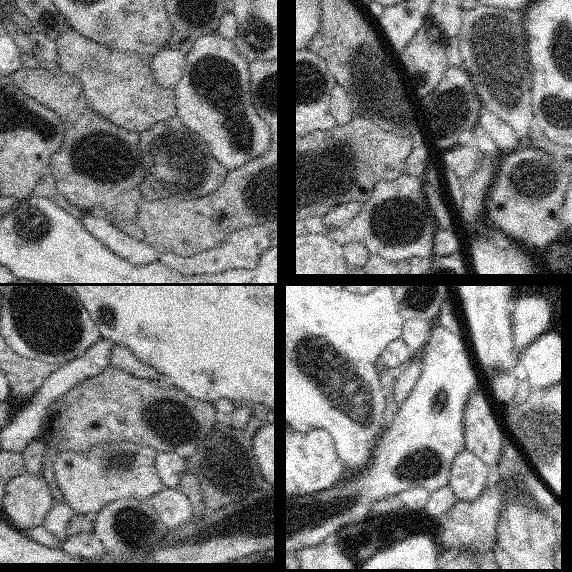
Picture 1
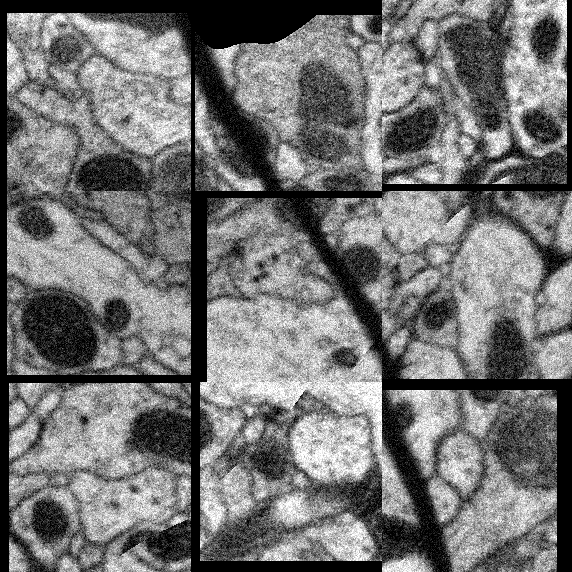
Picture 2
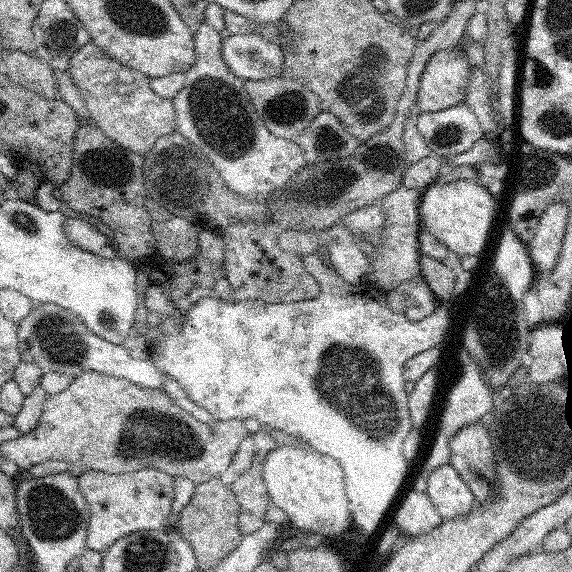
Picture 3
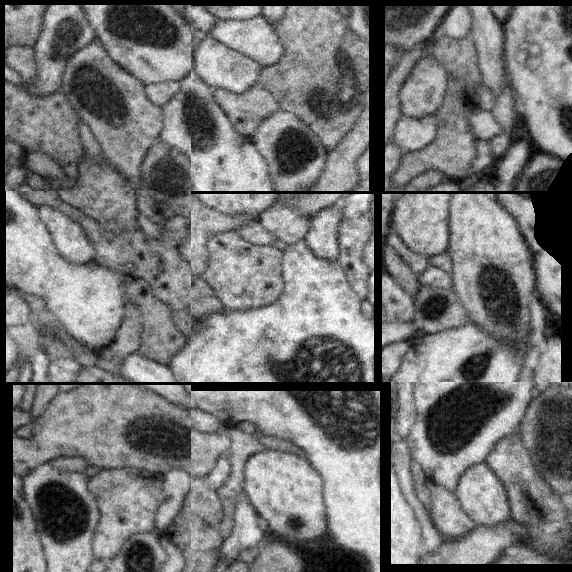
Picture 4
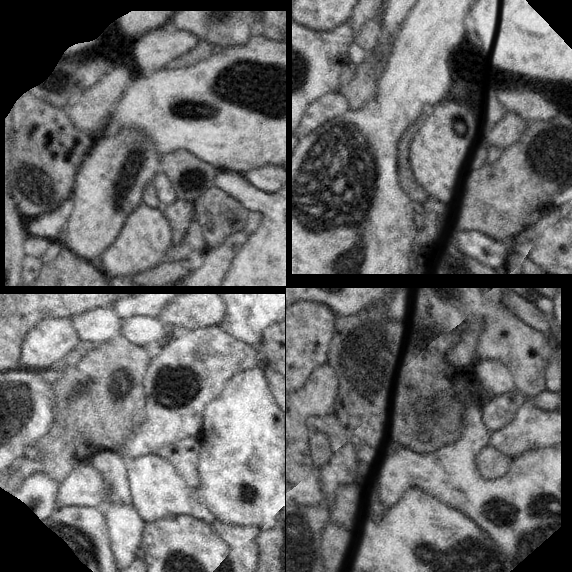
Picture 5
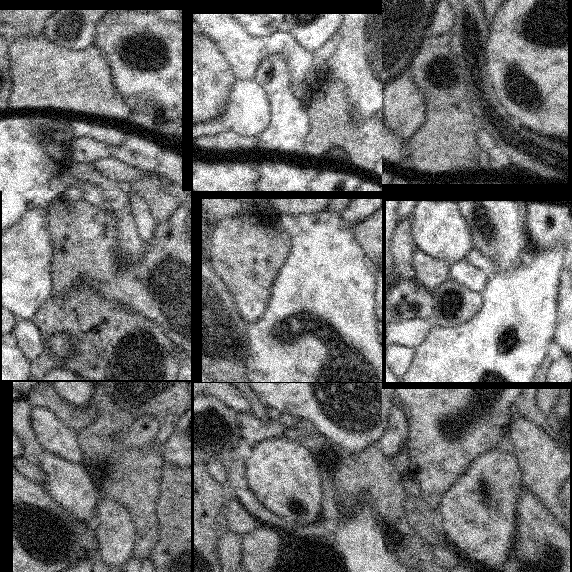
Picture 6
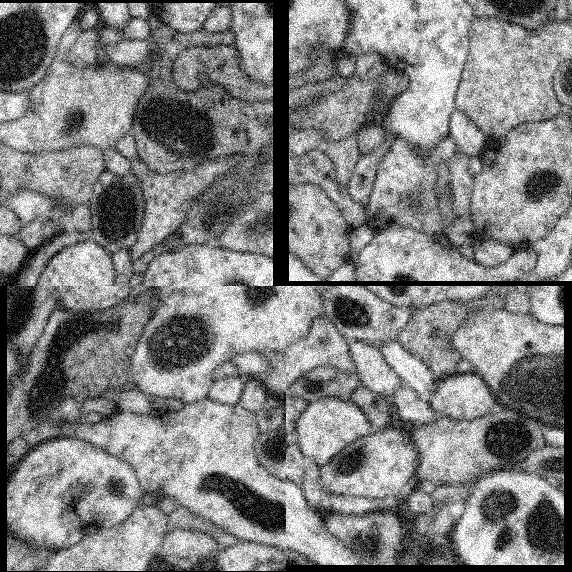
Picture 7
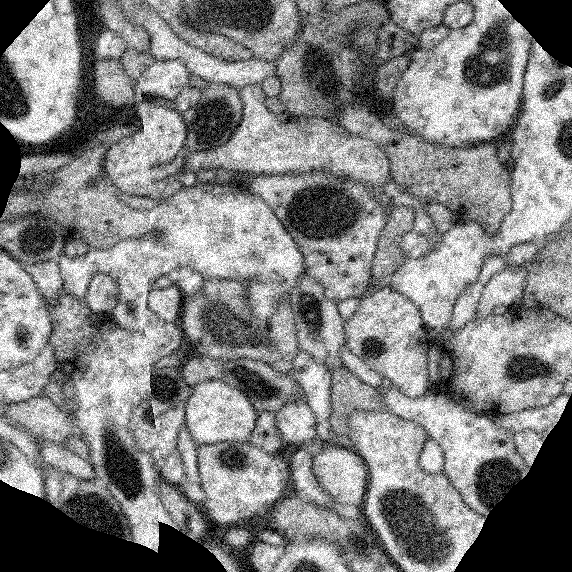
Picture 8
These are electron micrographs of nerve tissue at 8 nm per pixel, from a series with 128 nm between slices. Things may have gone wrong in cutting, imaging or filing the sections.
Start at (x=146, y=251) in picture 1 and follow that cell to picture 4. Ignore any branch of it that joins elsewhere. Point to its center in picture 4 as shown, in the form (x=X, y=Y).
(x=73, y=244)

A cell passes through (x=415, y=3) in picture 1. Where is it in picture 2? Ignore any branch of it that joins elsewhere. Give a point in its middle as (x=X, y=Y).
(x=380, y=61)

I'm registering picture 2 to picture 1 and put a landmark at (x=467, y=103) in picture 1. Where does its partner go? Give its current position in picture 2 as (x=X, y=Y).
(x=446, y=113)

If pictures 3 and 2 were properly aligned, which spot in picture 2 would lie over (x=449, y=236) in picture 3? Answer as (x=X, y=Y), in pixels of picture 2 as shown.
(x=400, y=244)

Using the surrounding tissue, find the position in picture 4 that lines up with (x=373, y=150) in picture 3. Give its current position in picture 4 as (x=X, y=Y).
(x=343, y=151)

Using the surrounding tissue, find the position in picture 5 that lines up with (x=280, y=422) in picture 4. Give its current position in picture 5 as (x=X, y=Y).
(x=400, y=205)

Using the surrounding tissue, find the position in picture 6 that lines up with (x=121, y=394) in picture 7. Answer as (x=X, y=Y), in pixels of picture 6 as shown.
(x=393, y=460)

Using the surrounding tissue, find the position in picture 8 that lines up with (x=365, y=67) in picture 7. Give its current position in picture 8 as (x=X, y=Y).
(x=485, y=163)

